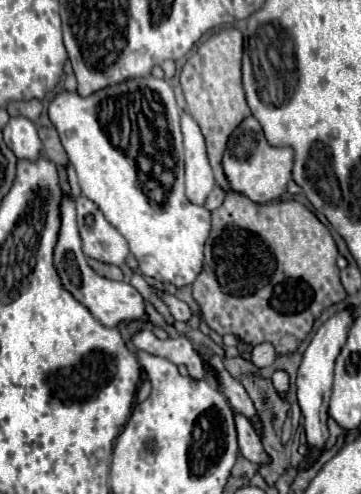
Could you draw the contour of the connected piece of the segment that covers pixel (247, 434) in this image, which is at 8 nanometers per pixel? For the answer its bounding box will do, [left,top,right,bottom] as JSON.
[235,413,269,465]

